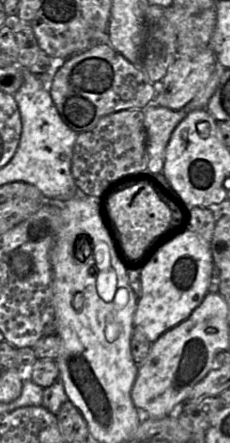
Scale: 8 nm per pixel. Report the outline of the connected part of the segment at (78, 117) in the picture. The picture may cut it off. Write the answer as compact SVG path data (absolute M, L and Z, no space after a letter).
M106 43L58 61L48 90L62 120L77 133L92 130L108 114L143 109L156 96L156 84L149 81L141 67L130 63Z

